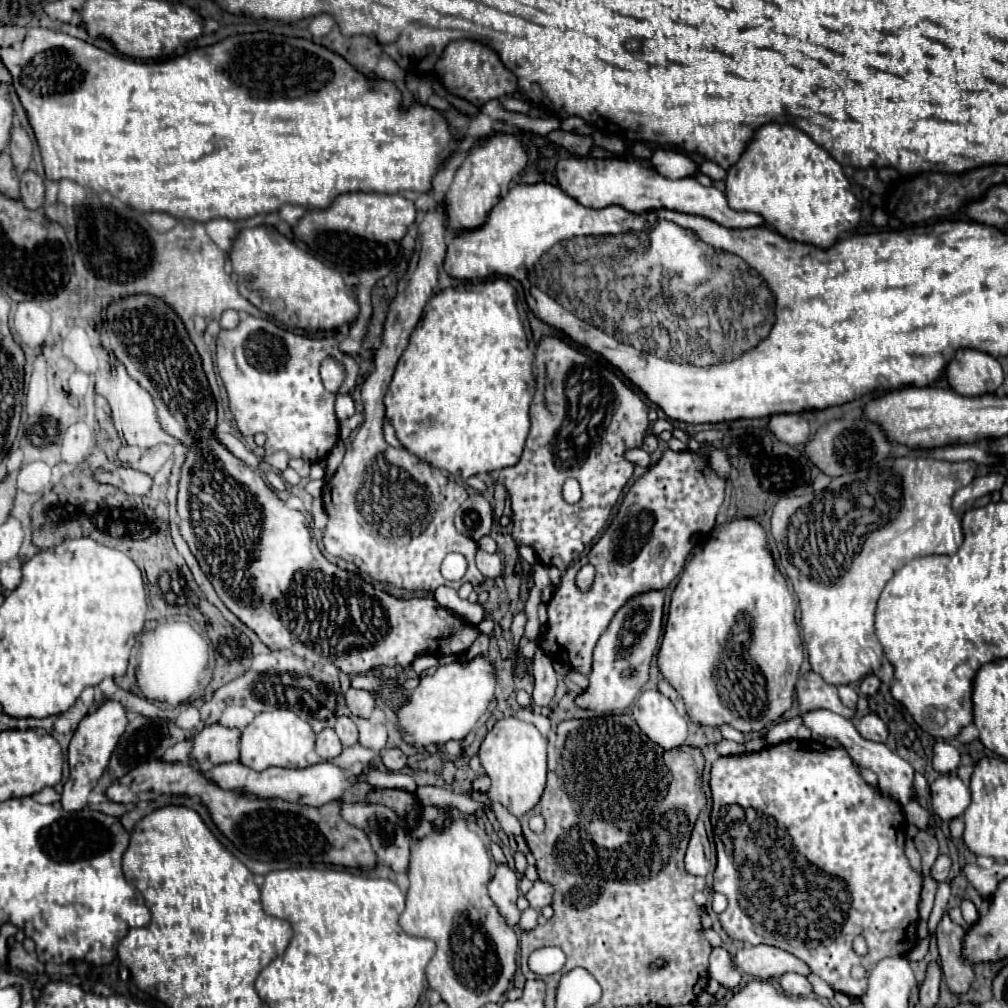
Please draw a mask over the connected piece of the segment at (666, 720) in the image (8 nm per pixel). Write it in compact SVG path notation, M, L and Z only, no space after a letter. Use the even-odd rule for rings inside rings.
M645 690L633 704L633 720L661 748L671 750L685 744L687 718L679 716L673 702L657 690Z

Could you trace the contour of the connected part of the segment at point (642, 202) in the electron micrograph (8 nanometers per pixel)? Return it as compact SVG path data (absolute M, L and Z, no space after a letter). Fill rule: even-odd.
M565 158L557 162L555 178L559 188L589 208L607 208L607 206L621 206L633 214L643 214L649 210L677 210L687 214L699 214L705 216L721 226L727 228L753 228L761 226L763 218L753 212L735 212L727 206L725 194L717 190L715 186L701 186L695 178L679 178L671 180L661 176L657 170L641 166L635 160L621 160L621 158Z

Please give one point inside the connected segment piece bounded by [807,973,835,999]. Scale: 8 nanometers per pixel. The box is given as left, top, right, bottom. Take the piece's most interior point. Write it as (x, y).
(820, 987)

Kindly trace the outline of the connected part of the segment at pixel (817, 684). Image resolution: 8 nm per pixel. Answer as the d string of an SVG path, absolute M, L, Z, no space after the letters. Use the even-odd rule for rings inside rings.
M807 672L805 676L799 678L797 700L799 700L801 710L805 710L805 712L821 708L821 710L831 710L847 720L853 720L853 716L855 716L855 710L841 704L837 688L827 684L825 680L821 680L821 676L815 672Z

